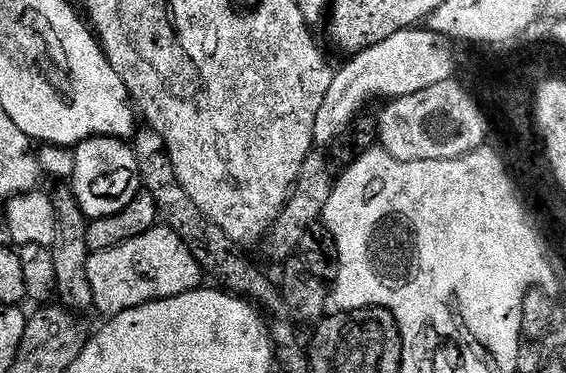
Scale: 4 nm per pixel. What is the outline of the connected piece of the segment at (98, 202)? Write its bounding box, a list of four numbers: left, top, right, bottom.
[72,137,143,219]

